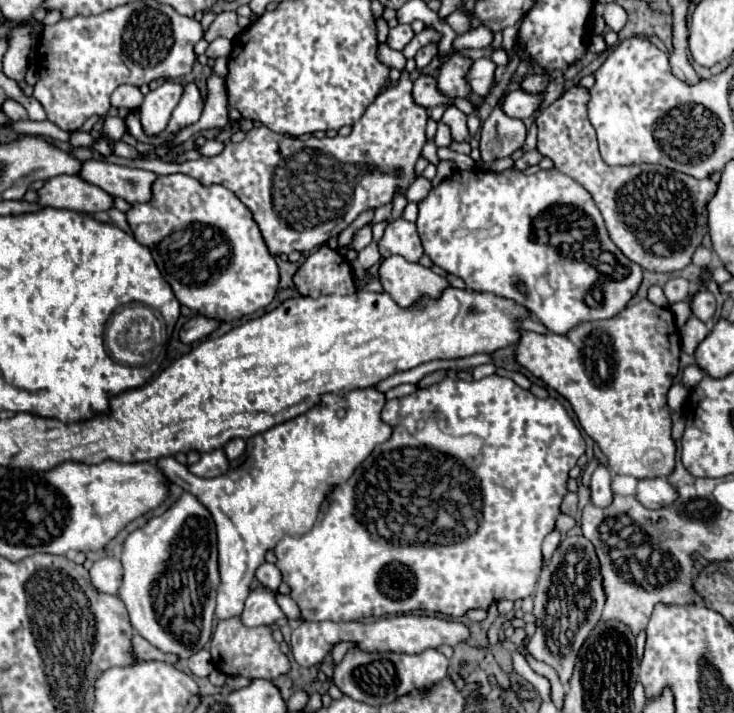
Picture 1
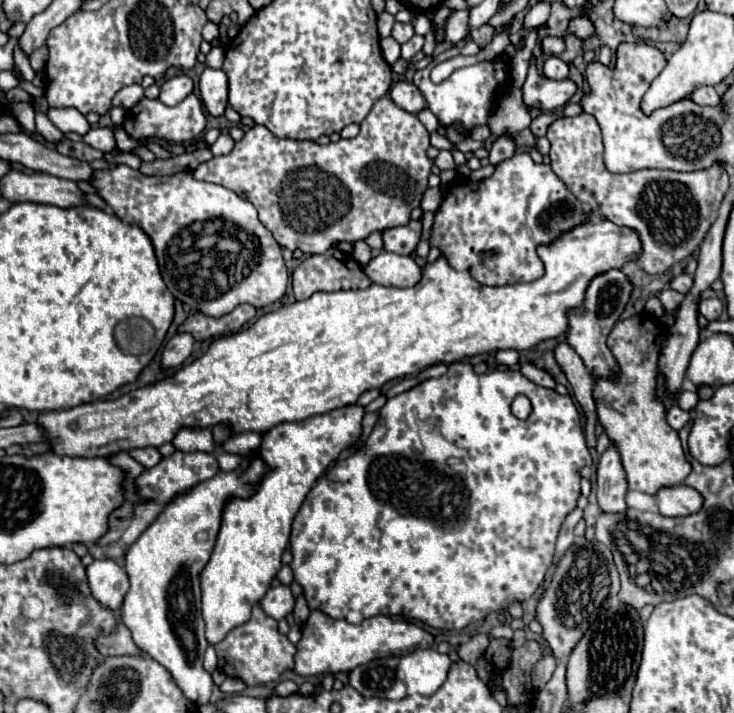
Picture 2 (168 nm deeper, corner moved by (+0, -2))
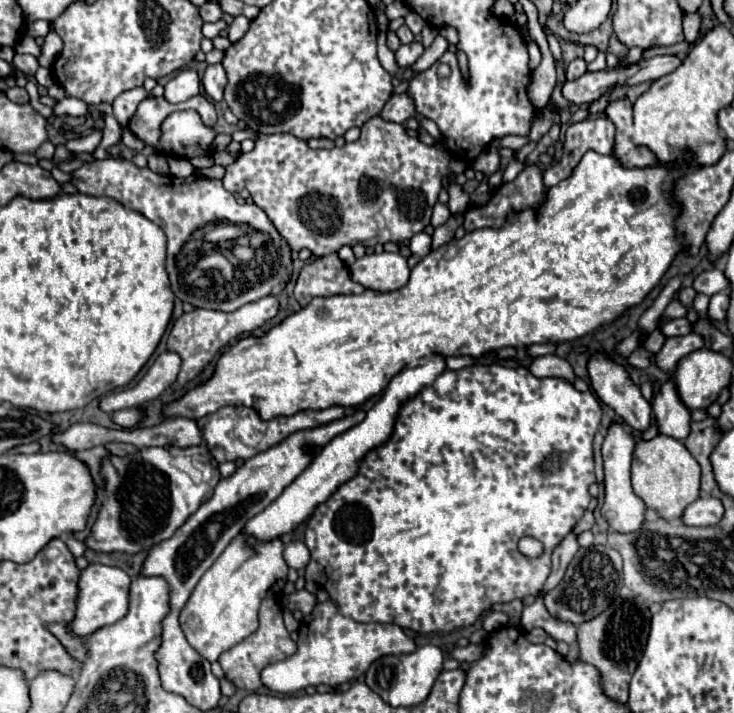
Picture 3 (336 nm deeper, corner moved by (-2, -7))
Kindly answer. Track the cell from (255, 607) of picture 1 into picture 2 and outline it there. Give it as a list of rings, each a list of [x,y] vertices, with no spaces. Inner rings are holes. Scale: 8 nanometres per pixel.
[[[277,585],[265,593],[265,597],[261,599],[261,607],[269,617],[279,621],[293,611],[295,597],[287,585]]]

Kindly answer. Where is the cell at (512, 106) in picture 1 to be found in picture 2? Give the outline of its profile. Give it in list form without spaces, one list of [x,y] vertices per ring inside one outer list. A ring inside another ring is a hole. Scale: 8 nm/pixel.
[[[531,57],[529,61],[529,75],[523,85],[523,101],[527,107],[541,109],[541,111],[555,111],[569,103],[569,99],[577,93],[577,83],[571,79],[553,81],[545,79],[537,71],[537,59]]]

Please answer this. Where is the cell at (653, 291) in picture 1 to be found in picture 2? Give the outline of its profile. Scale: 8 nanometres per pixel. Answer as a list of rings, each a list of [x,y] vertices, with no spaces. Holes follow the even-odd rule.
[[[665,289],[665,291],[659,293],[659,299],[661,299],[665,311],[669,313],[669,311],[675,311],[681,305],[681,299],[685,299],[685,295],[679,293],[679,291],[673,291],[673,289]]]

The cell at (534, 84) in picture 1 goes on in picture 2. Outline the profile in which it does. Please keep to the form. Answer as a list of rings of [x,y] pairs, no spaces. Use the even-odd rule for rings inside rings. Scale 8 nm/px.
[[[549,57],[543,67],[543,75],[549,79],[567,79],[569,75],[569,63],[561,61],[559,57]]]

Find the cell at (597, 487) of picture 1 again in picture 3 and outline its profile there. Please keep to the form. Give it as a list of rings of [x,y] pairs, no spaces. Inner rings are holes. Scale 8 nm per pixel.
[[[613,424],[609,426],[609,432],[603,442],[603,466],[605,466],[605,500],[601,506],[603,518],[609,522],[609,526],[617,532],[637,532],[643,524],[643,512],[645,504],[639,496],[635,496],[631,488],[631,454],[635,446],[635,436],[625,432],[623,426]]]

